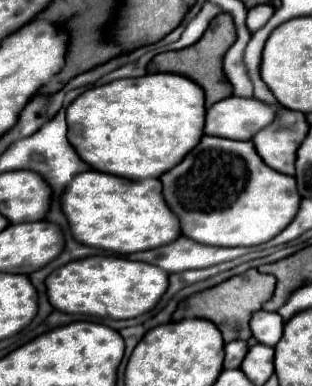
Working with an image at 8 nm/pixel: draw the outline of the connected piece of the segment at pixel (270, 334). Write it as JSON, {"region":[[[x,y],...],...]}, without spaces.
{"region":[[[256,311],[252,313],[252,319],[250,319],[250,327],[252,327],[252,333],[254,337],[268,345],[268,347],[274,347],[280,337],[282,337],[282,327],[284,327],[284,321],[278,313],[270,313],[270,311]]]}

